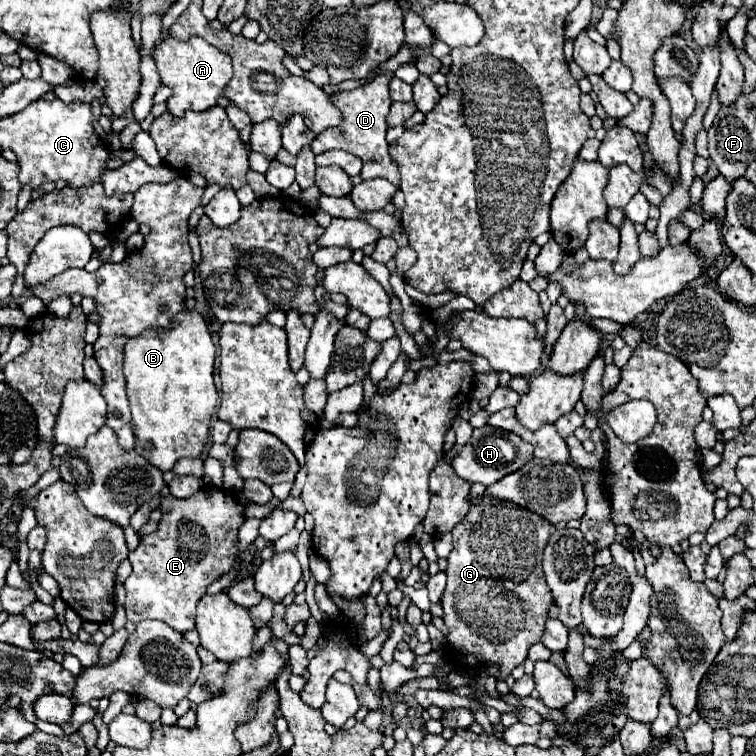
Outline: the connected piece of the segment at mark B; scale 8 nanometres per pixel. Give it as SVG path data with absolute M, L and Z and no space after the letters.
M184 310L172 320L172 328L144 332L124 348L124 376L136 436L134 450L162 472L172 470L180 458L200 458L210 438L210 424L219 405L219 392L214 383L216 346L208 332L206 320L196 310Z

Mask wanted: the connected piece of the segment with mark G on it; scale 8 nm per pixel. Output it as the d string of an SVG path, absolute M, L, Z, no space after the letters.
M486 494L470 500L466 518L452 530L454 548L448 556L448 584L442 594L444 622L450 628L446 640L454 656L474 658L482 664L496 662L500 668L498 680L510 676L512 670L526 660L530 646L536 644L544 632L548 608L552 606L552 594L542 572L542 552L550 532L554 532L554 526L542 516Z

